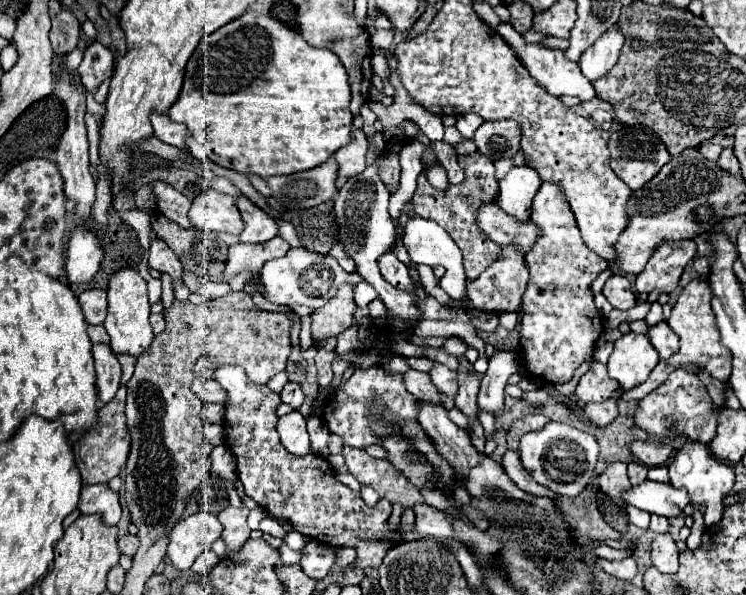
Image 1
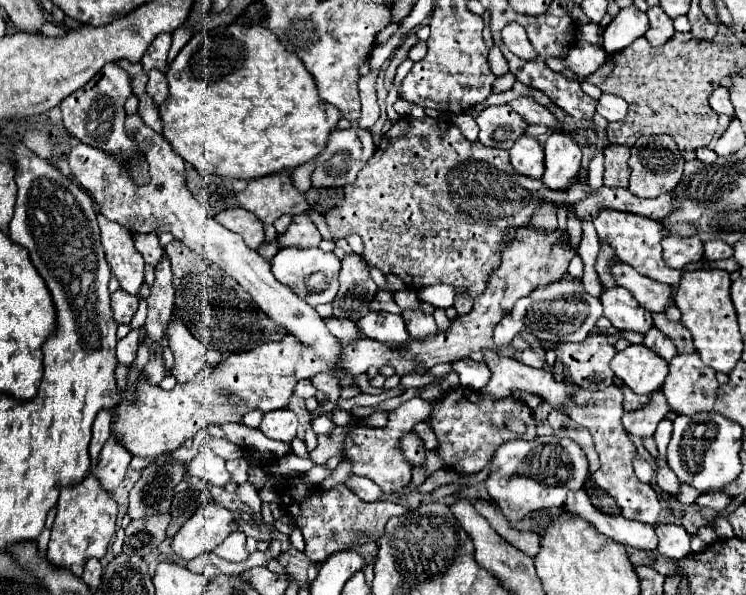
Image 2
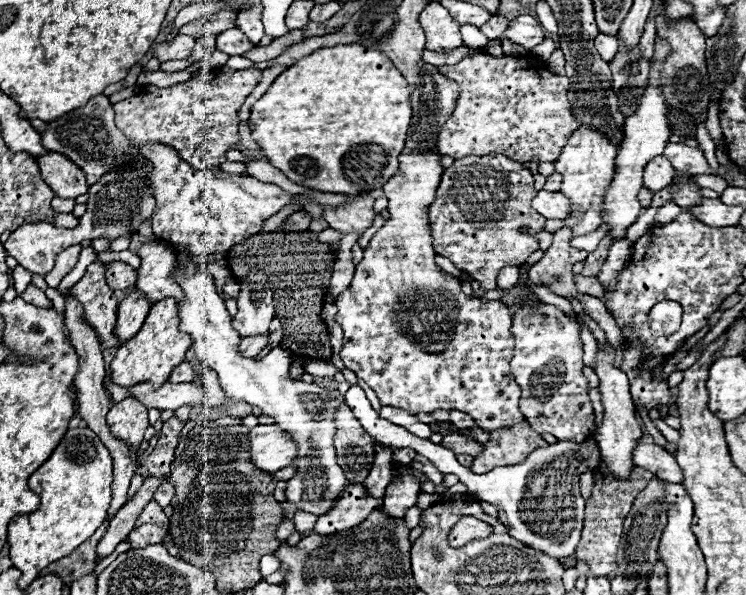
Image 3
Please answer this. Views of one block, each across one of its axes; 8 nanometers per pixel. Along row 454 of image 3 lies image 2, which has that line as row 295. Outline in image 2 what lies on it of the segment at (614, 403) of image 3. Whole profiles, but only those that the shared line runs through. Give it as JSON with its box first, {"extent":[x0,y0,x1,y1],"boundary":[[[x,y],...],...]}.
{"extent":[600,286,652,334],"boundary":[[[622,286],[604,290],[600,296],[604,304],[604,316],[618,330],[632,330],[644,334],[652,328],[652,314],[638,304],[638,300]]]}

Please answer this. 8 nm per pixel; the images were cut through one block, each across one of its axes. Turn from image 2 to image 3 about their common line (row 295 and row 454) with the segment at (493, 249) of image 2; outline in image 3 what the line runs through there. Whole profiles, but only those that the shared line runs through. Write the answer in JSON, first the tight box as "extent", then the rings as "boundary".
{"extent":[442,434,484,456],"boundary":[[[446,434],[442,438],[442,446],[450,448],[454,454],[470,454],[470,456],[478,456],[484,450],[480,442],[470,440],[468,436],[462,436],[462,434]]]}

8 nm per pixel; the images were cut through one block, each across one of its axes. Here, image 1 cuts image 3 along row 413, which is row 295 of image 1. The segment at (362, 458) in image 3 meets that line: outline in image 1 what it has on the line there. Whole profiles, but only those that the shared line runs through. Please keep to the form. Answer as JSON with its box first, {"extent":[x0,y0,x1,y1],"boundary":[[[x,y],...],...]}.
{"extent":[312,286,356,342],"boundary":[[[342,286],[326,306],[312,314],[312,340],[324,342],[352,326],[352,316],[356,312],[352,288],[354,286]]]}

